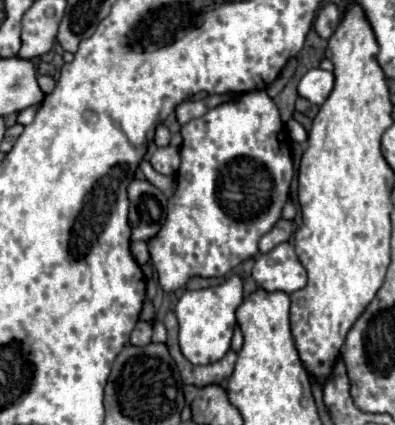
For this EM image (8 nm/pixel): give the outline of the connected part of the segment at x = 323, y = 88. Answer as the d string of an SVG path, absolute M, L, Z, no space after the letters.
M312 68L302 76L302 80L298 84L298 94L302 98L306 98L308 102L320 106L332 92L332 86L334 86L332 72L326 72L322 68Z

